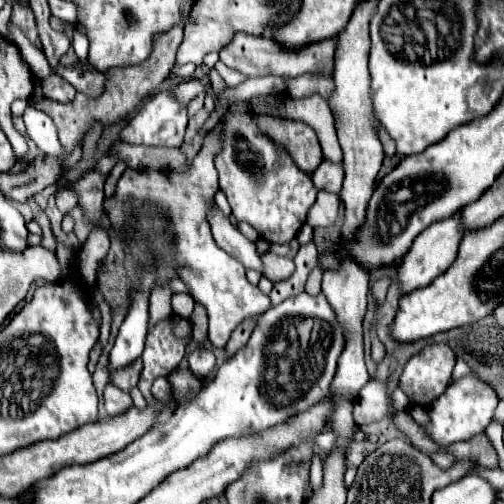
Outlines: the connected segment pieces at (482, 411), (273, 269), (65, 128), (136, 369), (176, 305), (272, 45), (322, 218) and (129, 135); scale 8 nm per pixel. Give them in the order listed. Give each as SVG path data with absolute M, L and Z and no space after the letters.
M472 374L472 376L460 378L458 382L448 386L446 392L442 396L438 396L438 400L432 402L432 406L428 408L430 420L422 428L424 428L426 436L442 448L450 446L454 442L470 440L476 434L482 434L486 430L486 426L492 422L496 404L498 404L496 390L488 382L484 382L476 374Z
M262 254L262 262L266 268L266 278L272 282L286 280L294 272L294 262L290 258L284 258L278 254Z
M172 28L170 32L156 36L154 38L154 50L150 54L148 60L144 60L142 64L134 64L130 68L114 68L110 70L106 76L106 88L102 92L102 96L98 98L88 98L86 94L78 94L74 102L70 104L60 104L60 102L52 102L52 100L28 100L30 106L46 112L54 124L58 126L58 136L62 146L66 148L68 154L74 152L74 148L78 146L78 142L84 138L86 130L94 124L94 122L102 122L104 126L112 126L120 120L124 120L128 114L132 114L138 104L148 98L150 94L154 94L158 90L158 86L168 78L170 68L176 62L176 50L182 42L182 28Z
M136 358L132 364L114 370L114 378L112 378L112 382L114 382L118 388L128 390L128 388L132 388L132 386L138 384L140 370L142 370L142 358Z
M174 294L172 296L172 310L176 316L182 318L190 318L192 310L194 310L194 300L188 294Z
M238 34L230 42L230 46L222 48L220 60L232 68L242 72L246 78L258 78L258 76L288 76L296 78L300 74L322 74L324 78L330 78L334 72L334 52L336 52L338 38L328 38L320 42L306 44L302 48L284 48L274 38L258 38L258 36L246 36Z
M318 192L316 204L308 212L308 224L312 228L332 226L338 218L338 208L340 208L340 196L334 196L330 192Z
M166 90L156 92L138 108L138 112L128 120L128 124L120 130L120 140L128 144L146 144L146 146L182 146L184 130L188 124L186 106L178 104Z

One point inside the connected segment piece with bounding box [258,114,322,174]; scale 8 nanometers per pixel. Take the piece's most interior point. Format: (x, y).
(298, 139)

